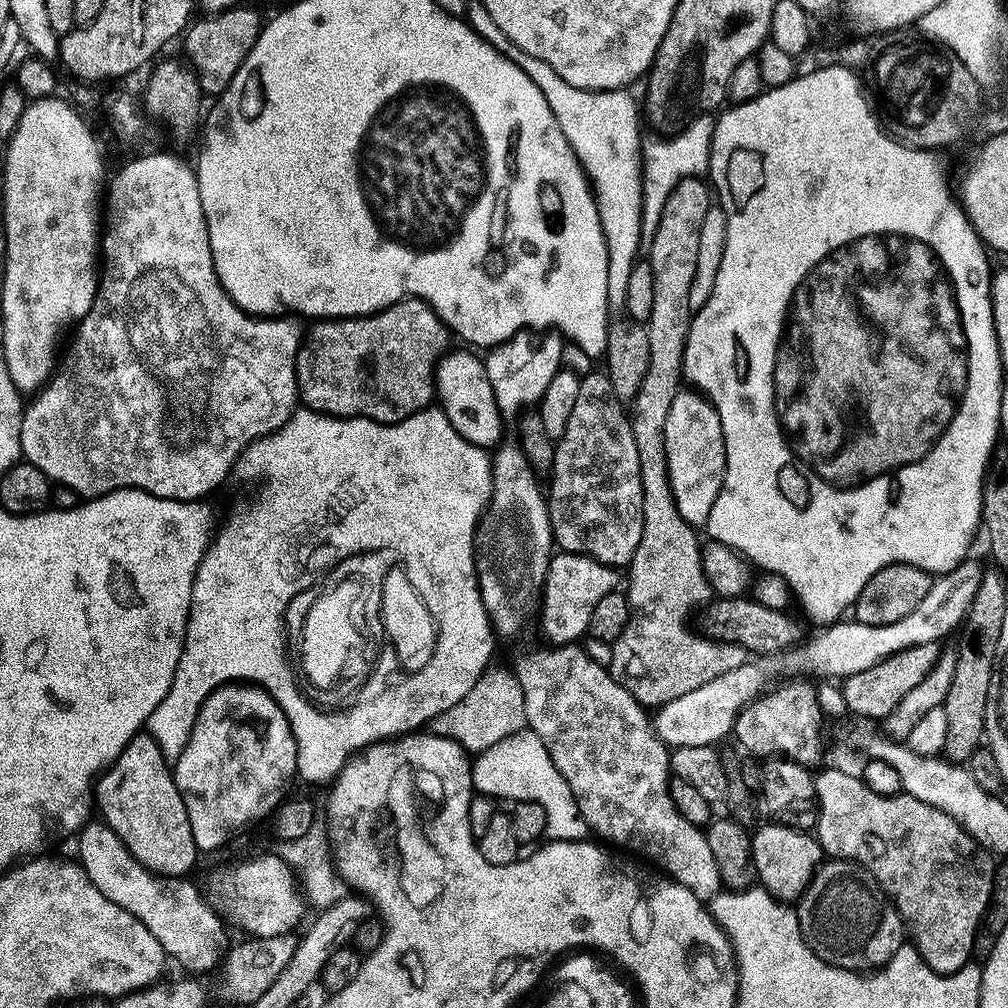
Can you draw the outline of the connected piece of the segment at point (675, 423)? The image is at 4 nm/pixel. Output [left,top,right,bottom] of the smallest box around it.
[666,390,726,526]

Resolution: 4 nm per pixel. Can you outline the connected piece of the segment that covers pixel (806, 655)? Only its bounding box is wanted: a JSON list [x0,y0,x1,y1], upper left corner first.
[654,556,985,750]

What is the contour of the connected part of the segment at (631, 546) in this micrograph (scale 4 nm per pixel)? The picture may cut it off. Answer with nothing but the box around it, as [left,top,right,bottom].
[548,373,645,570]

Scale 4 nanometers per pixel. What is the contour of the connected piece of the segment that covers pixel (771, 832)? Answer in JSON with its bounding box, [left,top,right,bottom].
[752,822,825,901]

